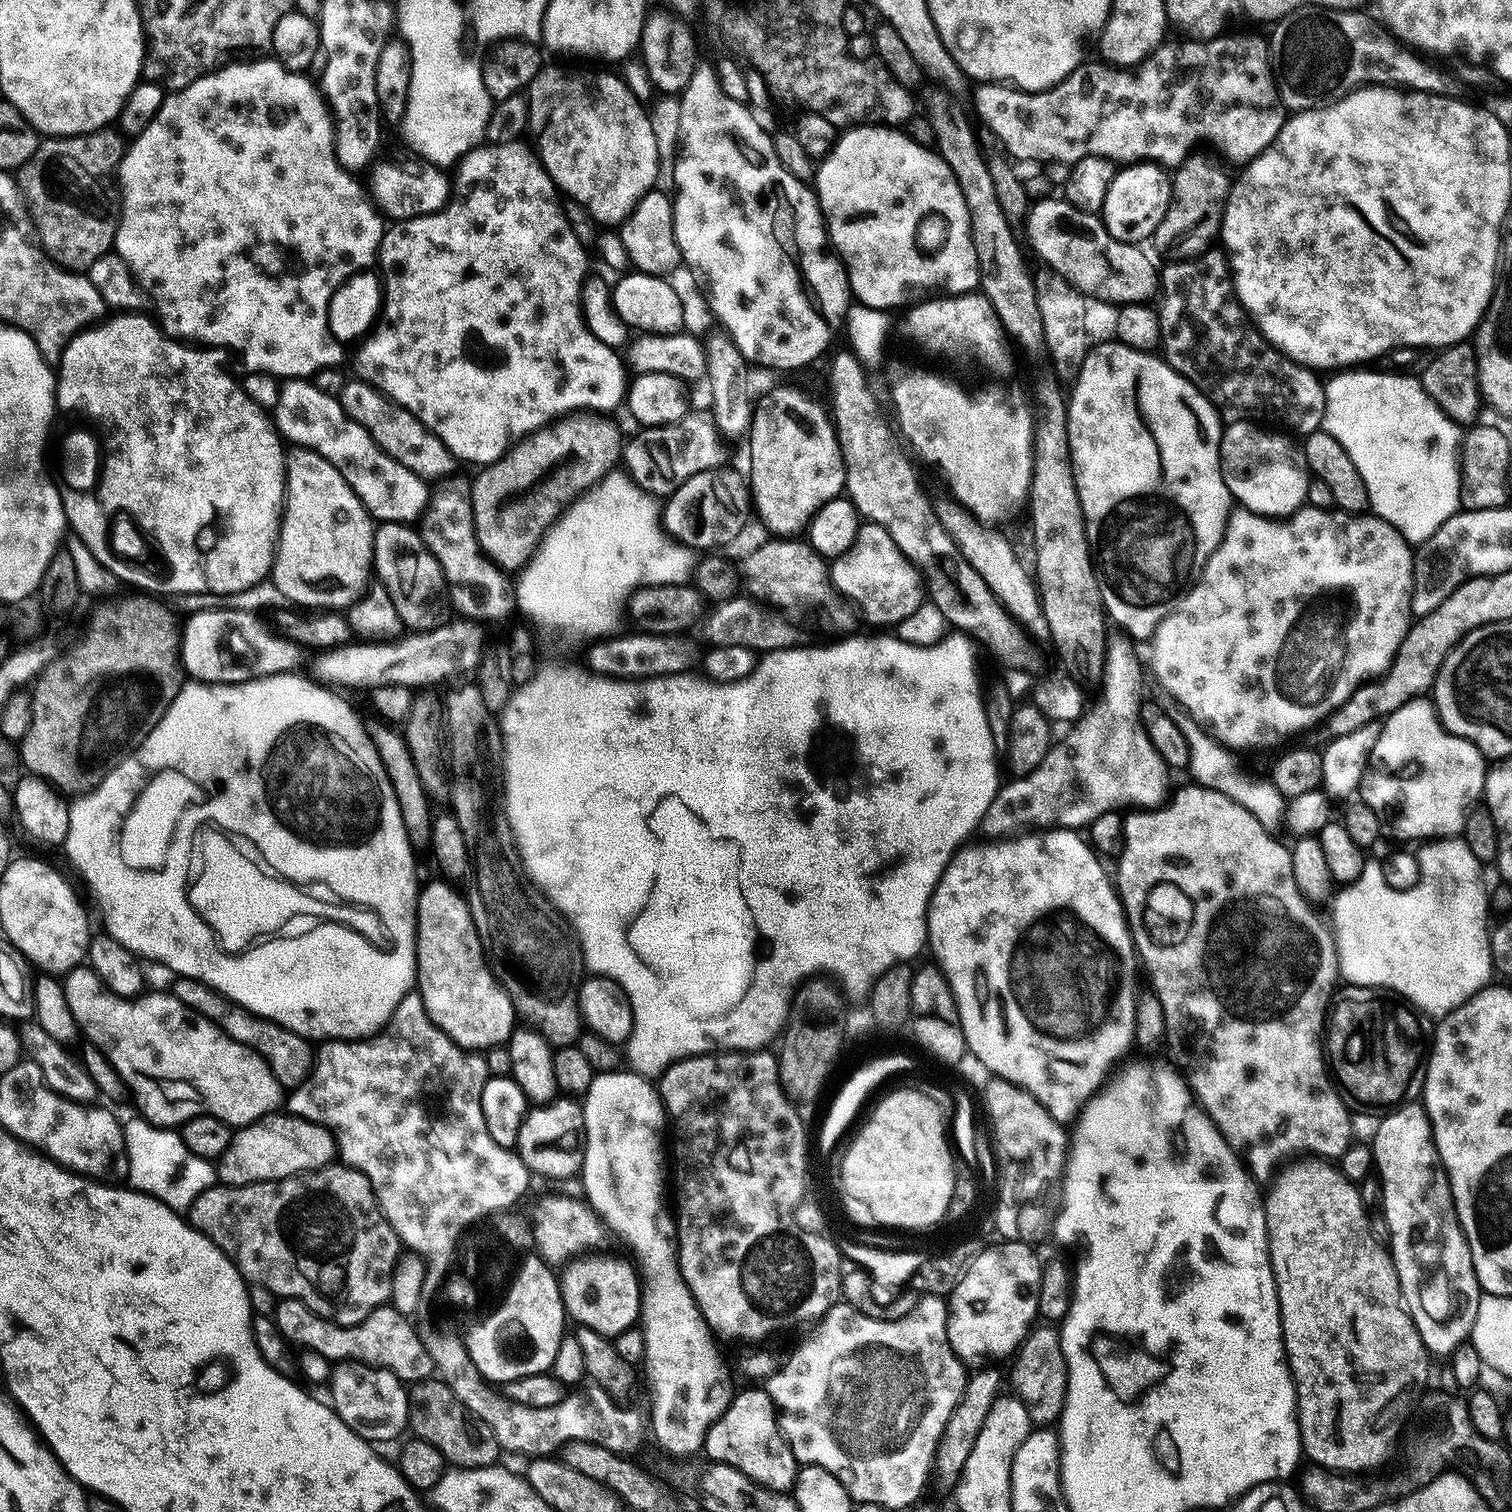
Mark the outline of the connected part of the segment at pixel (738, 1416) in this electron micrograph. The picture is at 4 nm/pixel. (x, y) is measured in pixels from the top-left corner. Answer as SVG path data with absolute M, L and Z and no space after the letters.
M752 1386L745 1392L737 1391L733 1395L731 1402L726 1409L710 1426L706 1438L704 1439L703 1451L708 1452L708 1460L734 1466L742 1474L746 1474L754 1482L758 1482L767 1488L773 1488L779 1492L788 1492L796 1483L796 1473L798 1471L798 1461L796 1455L792 1453L792 1448L788 1444L784 1433L780 1430L778 1419L778 1409L768 1397L767 1391L760 1386Z

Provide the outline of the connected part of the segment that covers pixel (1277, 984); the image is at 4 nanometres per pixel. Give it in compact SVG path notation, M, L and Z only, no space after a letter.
M1189 782L1185 788L1180 788L1171 793L1172 804L1165 803L1163 806L1157 807L1155 810L1132 810L1124 816L1124 849L1120 852L1118 863L1120 869L1117 870L1116 876L1114 872L1114 887L1120 893L1120 902L1124 905L1124 914L1128 917L1128 929L1132 932L1132 941L1136 944L1136 954L1139 963L1148 971L1148 976L1152 979L1151 991L1155 993L1158 1002L1162 1006L1162 1014L1165 1015L1165 1034L1166 1045L1172 1051L1171 1063L1182 1073L1184 1080L1187 1081L1188 1088L1191 1089L1192 1095L1195 1096L1197 1104L1204 1109L1206 1115L1216 1124L1218 1130L1226 1138L1226 1142L1242 1157L1246 1165L1251 1179L1256 1182L1266 1182L1273 1179L1274 1173L1285 1163L1283 1161L1287 1156L1290 1158L1299 1157L1301 1154L1307 1154L1312 1158L1339 1158L1344 1152L1354 1144L1352 1139L1352 1116L1347 1104L1344 1103L1343 1096L1340 1095L1333 1077L1330 1075L1330 1069L1326 1063L1326 1048L1322 1043L1322 1037L1326 1032L1326 1017L1330 1011L1330 1005L1334 999L1334 993L1337 991L1338 983L1341 979L1340 963L1338 962L1338 954L1336 953L1336 937L1333 929L1329 927L1324 920L1315 912L1313 901L1304 895L1304 892L1298 886L1298 882L1294 880L1294 866L1292 865L1292 854L1289 845L1283 844L1273 833L1266 831L1262 823L1254 818L1254 814L1250 810L1241 806L1238 801L1232 801L1226 793L1216 792L1213 788L1206 788L1197 782Z

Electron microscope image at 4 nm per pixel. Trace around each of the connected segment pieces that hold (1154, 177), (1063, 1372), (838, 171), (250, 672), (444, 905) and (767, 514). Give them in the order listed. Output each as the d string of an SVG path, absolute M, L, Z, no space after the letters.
M1151 162L1129 164L1117 171L1114 182L1110 182L1110 190L1106 190L1102 219L1115 240L1139 245L1156 233L1158 222L1166 218L1171 201L1172 177L1161 165Z
M1033 1327L1025 1337L1015 1357L1016 1366L1012 1370L1012 1384L1015 1395L1028 1410L1033 1425L1052 1426L1057 1423L1064 1409L1068 1390L1068 1367L1062 1354L1060 1333L1055 1327Z
M853 126L839 133L836 143L832 145L832 151L819 161L818 167L815 169L814 191L816 199L820 202L820 211L824 214L831 247L848 273L848 287L851 295L859 303L871 308L893 310L892 308L902 307L901 309L903 309L905 306L919 301L925 294L940 293L962 296L965 292L974 292L980 287L978 254L974 254L966 198L962 198L962 190L958 186L950 166L946 166L944 159L931 147L928 148L923 148L918 141L911 140L904 130L897 130L892 126Z
M225 606L194 613L182 624L178 636L178 657L183 671L201 684L241 684L247 680L261 680L263 676L295 673L304 660L305 649L295 639L279 636L260 618L257 613Z
M443 879L432 880L428 885L419 889L418 895L414 901L416 908L416 982L415 987L418 989L422 1002L426 1006L426 1014L438 1025L439 1028L450 1037L459 1048L465 1050L487 1050L489 1048L498 1048L507 1045L508 1040L512 1037L512 1033L518 1024L516 1007L512 1005L512 999L508 997L508 992L504 989L504 985L500 983L497 973L494 971L493 965L490 963L489 957L486 955L484 941L481 940L478 930L472 921L472 911L468 909L467 899L462 895L459 896L455 892L451 883L445 882Z
M772 388L758 400L747 440L756 512L773 537L792 538L803 533L813 514L845 491L836 425L829 409L811 400L802 389Z

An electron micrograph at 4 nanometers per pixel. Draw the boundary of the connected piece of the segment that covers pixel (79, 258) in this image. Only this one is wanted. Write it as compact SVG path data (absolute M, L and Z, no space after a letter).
M116 134L113 140L108 140L105 144L100 140L93 144L88 142L88 136L45 139L36 147L35 154L18 170L18 183L28 202L30 219L39 243L57 264L69 270L86 270L95 260L113 251L116 243L118 212L115 207L108 208L108 204L116 206L122 200L118 191L118 169L126 151L126 140L123 135Z

